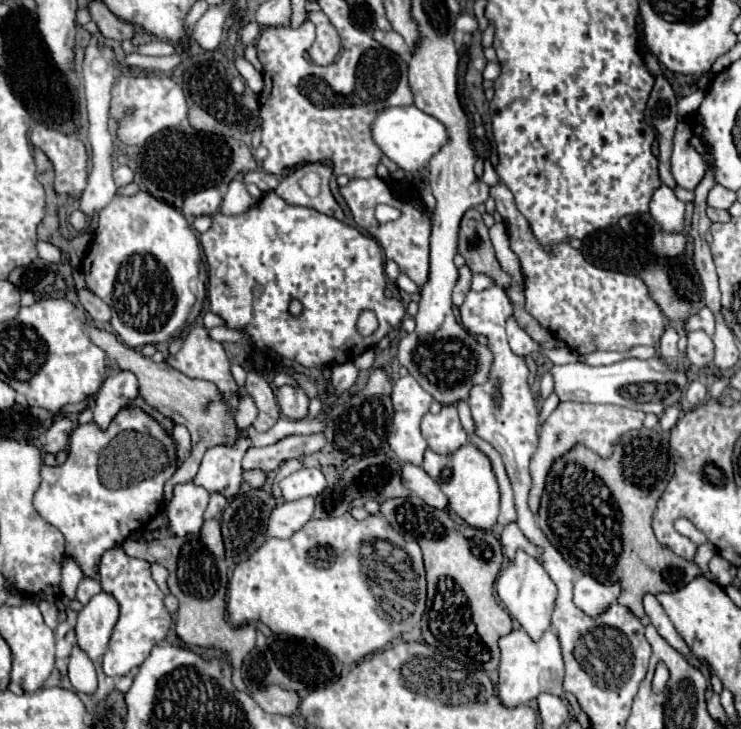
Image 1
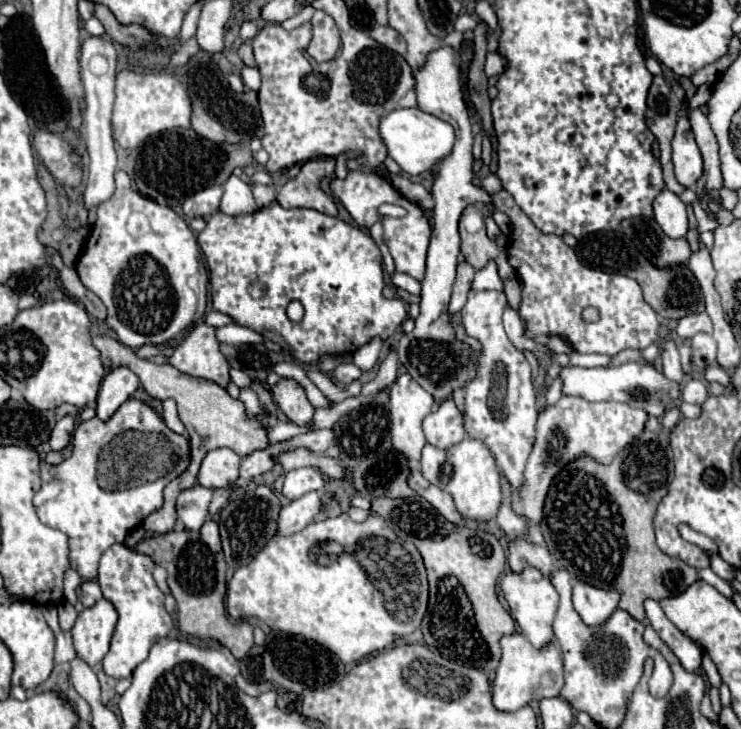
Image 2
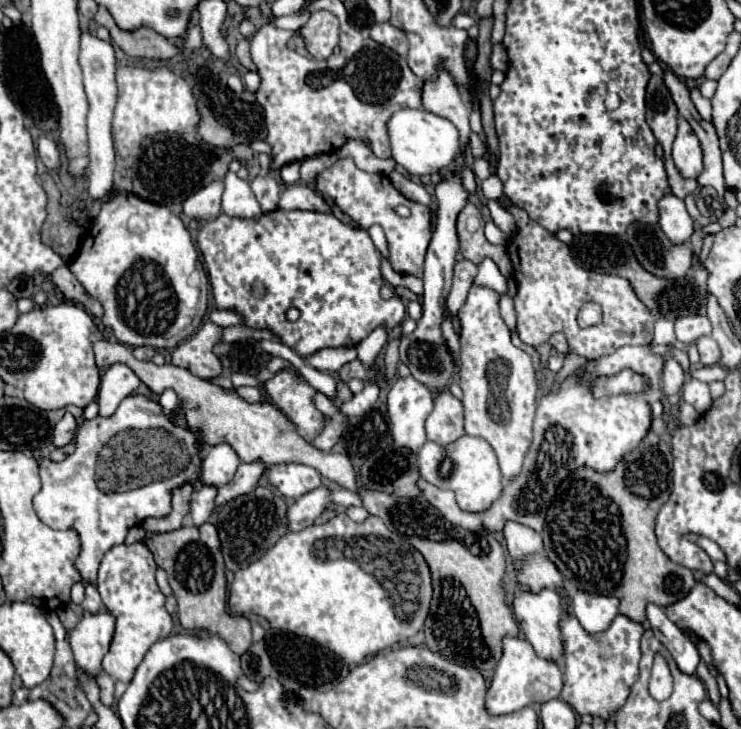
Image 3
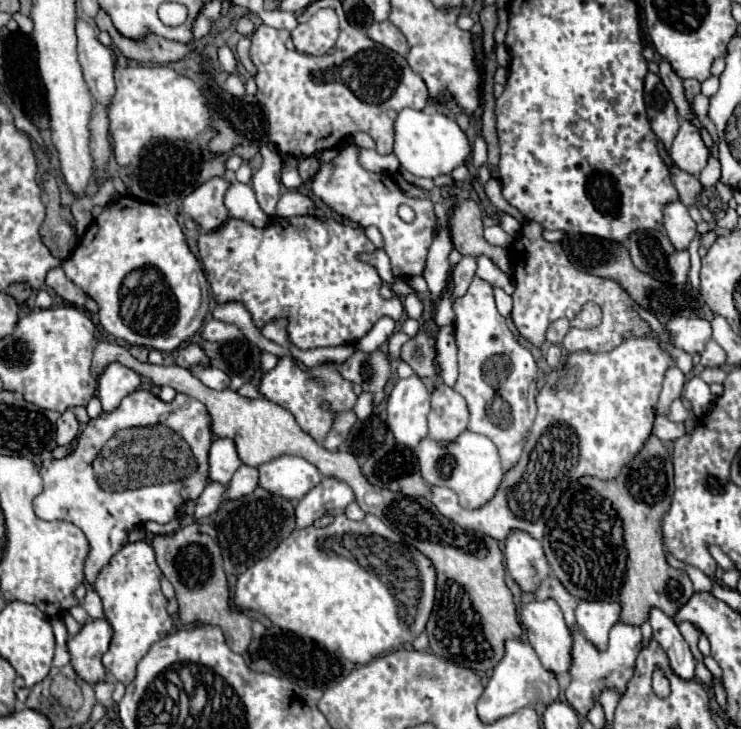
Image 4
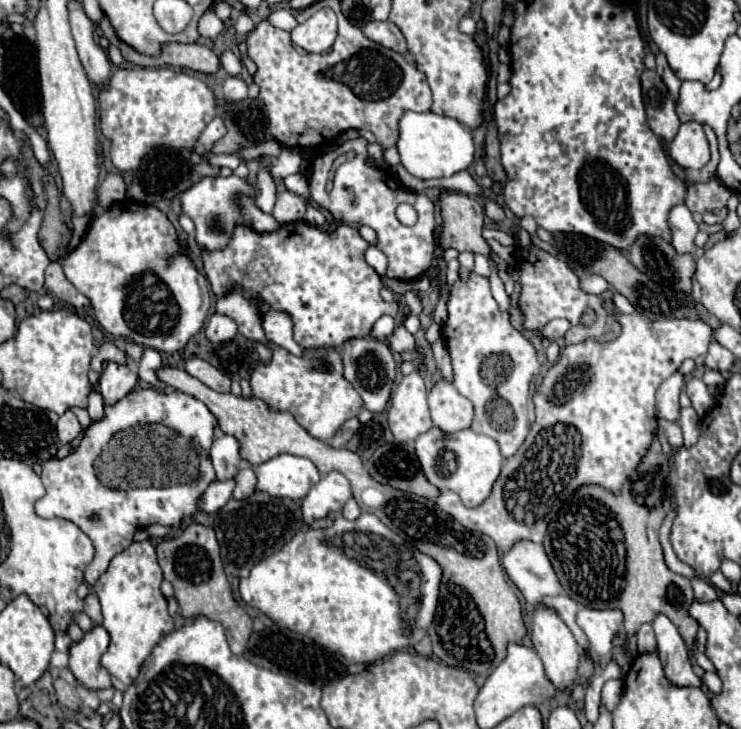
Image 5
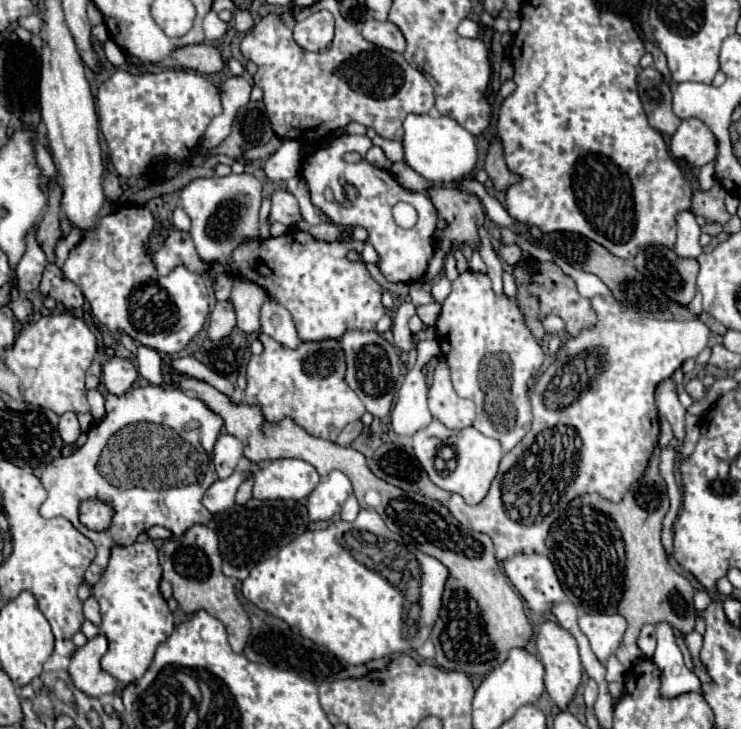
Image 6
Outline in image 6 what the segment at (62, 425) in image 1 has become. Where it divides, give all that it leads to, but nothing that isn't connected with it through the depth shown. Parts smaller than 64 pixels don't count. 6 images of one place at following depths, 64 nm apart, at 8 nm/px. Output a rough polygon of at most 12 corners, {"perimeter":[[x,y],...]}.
{"perimeter":[[74,412],[60,416],[58,424],[64,444],[74,444],[80,436]]}

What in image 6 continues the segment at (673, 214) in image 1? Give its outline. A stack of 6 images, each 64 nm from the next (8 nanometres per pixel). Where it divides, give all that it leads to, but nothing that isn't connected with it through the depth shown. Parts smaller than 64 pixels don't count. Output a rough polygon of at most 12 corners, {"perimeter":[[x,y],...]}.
{"perimeter":[[692,212],[678,214],[680,258],[698,258],[700,226]]}

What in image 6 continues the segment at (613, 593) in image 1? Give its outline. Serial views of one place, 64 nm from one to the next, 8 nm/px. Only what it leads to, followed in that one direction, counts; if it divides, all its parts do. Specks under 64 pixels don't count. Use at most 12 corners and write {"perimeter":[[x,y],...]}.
{"perimeter":[[582,614],[578,620],[592,652],[606,660],[620,648],[620,614]]}

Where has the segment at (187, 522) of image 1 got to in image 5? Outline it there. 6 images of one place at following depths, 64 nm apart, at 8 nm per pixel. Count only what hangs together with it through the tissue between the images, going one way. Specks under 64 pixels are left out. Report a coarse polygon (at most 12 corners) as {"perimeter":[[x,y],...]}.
{"perimeter":[[234,478],[212,482],[200,498],[202,512],[220,510],[234,490]]}

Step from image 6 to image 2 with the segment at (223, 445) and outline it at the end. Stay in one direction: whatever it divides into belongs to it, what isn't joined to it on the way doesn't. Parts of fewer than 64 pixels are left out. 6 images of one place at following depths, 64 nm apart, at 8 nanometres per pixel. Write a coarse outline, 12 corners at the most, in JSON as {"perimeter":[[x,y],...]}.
{"perimeter":[[230,448],[210,450],[198,484],[226,488],[238,478],[240,456]]}

